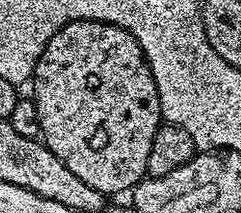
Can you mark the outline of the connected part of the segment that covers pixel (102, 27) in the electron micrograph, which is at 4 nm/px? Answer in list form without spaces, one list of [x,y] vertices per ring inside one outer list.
[[[88,19],[73,21],[69,25],[65,25],[51,38],[49,45],[45,45],[41,57],[35,65],[34,83],[35,92],[33,92],[33,98],[35,108],[39,114],[39,129],[42,142],[46,143],[47,148],[69,168],[69,173],[81,177],[81,181],[85,181],[85,185],[93,185],[93,189],[97,189],[105,197],[111,197],[111,195],[117,194],[118,191],[130,192],[135,184],[147,175],[149,149],[153,149],[153,137],[161,125],[163,114],[161,113],[161,101],[157,97],[157,85],[153,81],[153,73],[149,69],[147,59],[143,56],[141,45],[137,45],[137,41],[128,31],[121,29],[117,25],[109,25],[101,21],[89,21]]]

